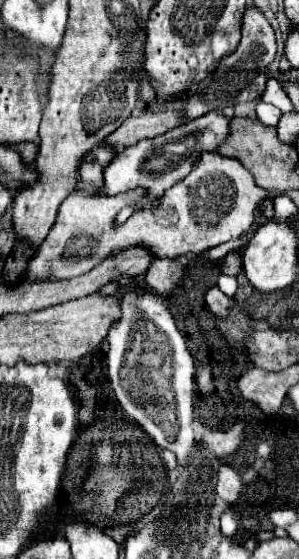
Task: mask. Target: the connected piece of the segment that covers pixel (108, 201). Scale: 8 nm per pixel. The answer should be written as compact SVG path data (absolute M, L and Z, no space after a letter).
M202 152L198 166L168 188L154 208L140 208L124 224L118 224L118 212L140 202L142 194L146 194L142 188L118 196L98 192L86 194L80 188L72 190L58 208L58 218L48 238L30 260L26 274L32 274L38 280L74 278L90 272L98 262L130 246L146 246L154 258L190 258L232 238L240 238L250 228L254 210L268 196L266 190L254 184L252 176L238 160L216 152Z

